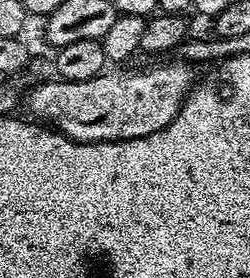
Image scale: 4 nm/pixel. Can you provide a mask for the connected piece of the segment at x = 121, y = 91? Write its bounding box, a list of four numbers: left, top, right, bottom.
[28,63,194,144]

